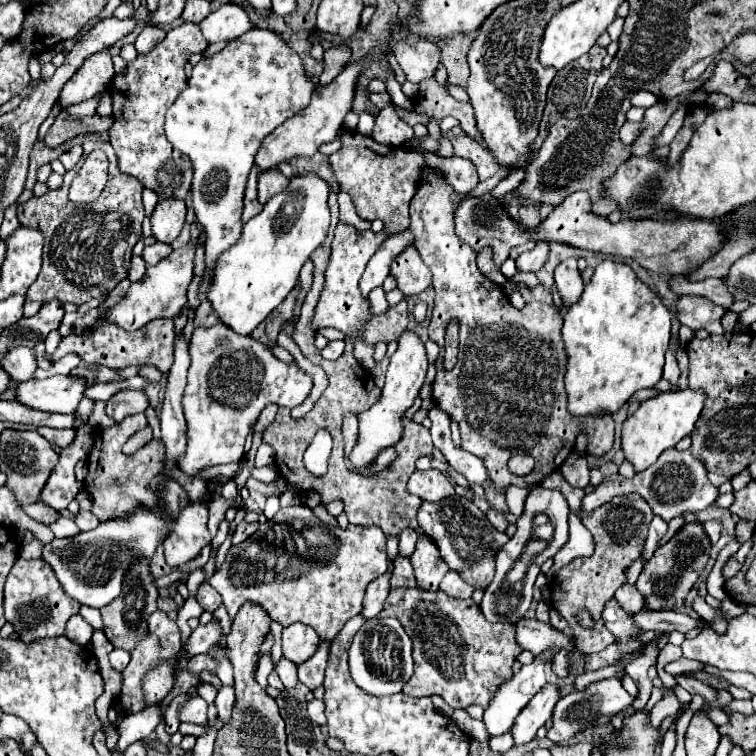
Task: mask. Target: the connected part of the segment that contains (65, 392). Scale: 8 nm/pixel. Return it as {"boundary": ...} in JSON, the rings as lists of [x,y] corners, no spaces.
{"boundary":[[[56,375],[44,381],[24,381],[16,387],[16,401],[30,409],[72,415],[84,395],[86,381],[72,375]]]}

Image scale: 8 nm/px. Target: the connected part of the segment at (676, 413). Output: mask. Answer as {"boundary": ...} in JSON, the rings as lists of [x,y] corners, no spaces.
{"boundary":[[[666,391],[654,399],[642,401],[640,407],[622,425],[622,451],[626,461],[634,465],[634,471],[644,471],[656,463],[662,451],[674,447],[682,437],[690,435],[696,419],[700,417],[706,395],[702,391]]]}

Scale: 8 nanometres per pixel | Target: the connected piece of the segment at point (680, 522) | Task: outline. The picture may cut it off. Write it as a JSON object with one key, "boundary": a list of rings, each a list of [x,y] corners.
{"boundary":[[[674,517],[674,519],[668,523],[668,533],[666,533],[666,535],[661,539],[660,545],[664,545],[670,541],[670,539],[674,537],[674,533],[678,533],[678,531],[684,527],[684,523],[686,523],[684,517]]]}

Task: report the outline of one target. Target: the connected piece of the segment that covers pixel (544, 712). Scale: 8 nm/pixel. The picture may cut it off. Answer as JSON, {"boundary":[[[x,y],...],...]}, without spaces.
{"boundary":[[[546,685],[516,717],[512,725],[512,739],[514,745],[530,743],[536,737],[536,731],[552,717],[552,709],[558,701],[558,687]]]}

